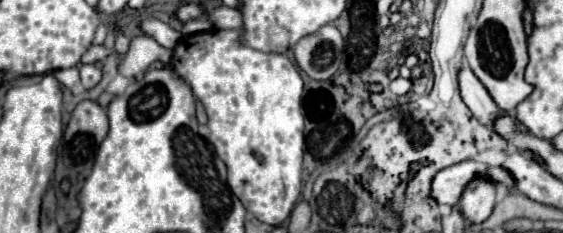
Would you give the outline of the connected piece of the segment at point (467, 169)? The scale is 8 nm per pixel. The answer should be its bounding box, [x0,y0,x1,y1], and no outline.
[430,161,514,205]

